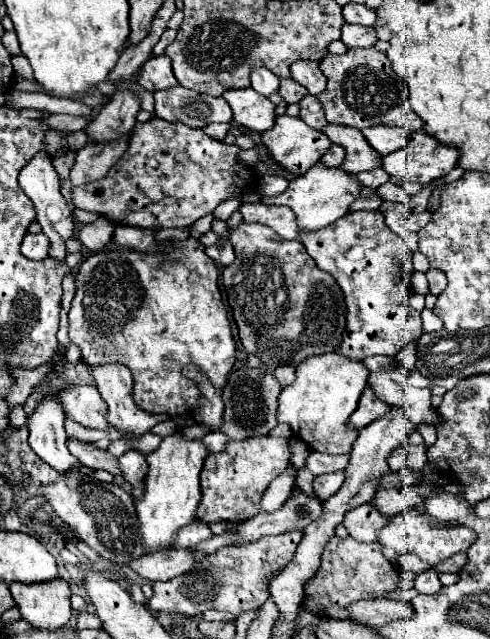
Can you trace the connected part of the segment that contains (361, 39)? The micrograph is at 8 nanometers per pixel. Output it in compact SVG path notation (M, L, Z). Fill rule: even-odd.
M344 25L342 27L342 41L346 47L372 47L378 37L374 27L362 27L362 25Z

